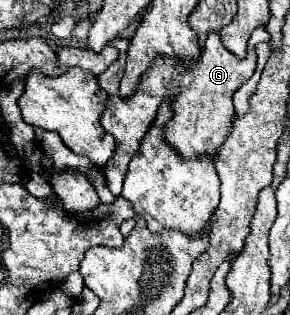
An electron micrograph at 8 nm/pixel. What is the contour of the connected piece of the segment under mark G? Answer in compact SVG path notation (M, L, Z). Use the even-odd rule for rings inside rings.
M258 26L250 36L248 56L238 58L224 48L224 44L220 40L220 32L210 32L208 40L204 44L204 50L200 52L198 62L182 64L182 60L172 60L170 56L158 56L150 64L150 68L144 72L144 76L140 78L137 90L128 98L122 98L118 88L120 88L120 80L122 80L122 72L124 72L122 68L126 62L126 50L128 50L130 40L116 38L110 42L114 48L118 48L120 56L116 62L112 62L108 66L106 72L102 72L98 76L98 84L108 94L106 110L100 116L100 124L106 132L110 132L116 138L116 152L114 152L112 160L106 164L106 182L108 182L110 192L116 198L120 196L120 188L122 188L122 180L124 180L128 162L136 154L144 134L150 130L150 126L156 118L156 110L164 100L172 100L174 105L174 118L168 122L166 134L164 134L166 142L172 148L176 148L182 156L188 156L188 158L204 154L204 152L214 156L214 152L220 148L220 144L230 134L230 124L232 124L232 114L234 114L232 94L238 86L242 86L254 74L256 44L268 42L268 38L270 36L268 36L266 28Z

